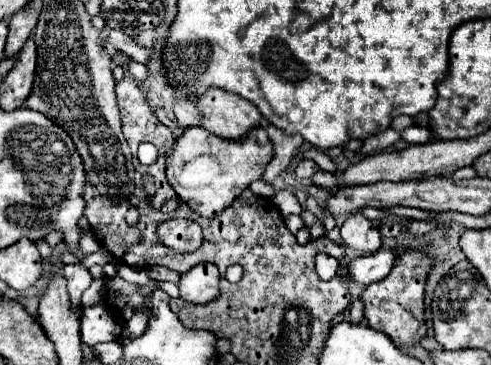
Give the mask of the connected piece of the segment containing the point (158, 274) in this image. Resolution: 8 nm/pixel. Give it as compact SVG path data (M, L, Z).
M150 267L150 269L146 269L146 273L154 281L172 281L172 283L178 283L178 279L180 279L180 275L176 271L170 271L166 267Z

